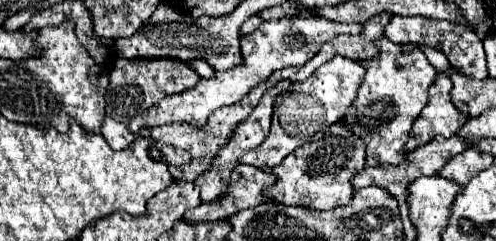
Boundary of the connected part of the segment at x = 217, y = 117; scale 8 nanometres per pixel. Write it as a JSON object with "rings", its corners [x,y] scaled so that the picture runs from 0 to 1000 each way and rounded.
{"rings":[[[522,344],[518,361],[510,361],[494,411],[486,411],[486,427],[474,427],[470,444],[446,444],[446,461],[433,461],[429,477],[421,477],[417,510],[413,519],[389,519],[389,510],[341,510],[341,519],[329,519],[329,527],[304,527],[300,535],[300,560],[313,577],[313,585],[325,585],[325,593],[341,593],[349,610],[365,610],[373,618],[381,643],[385,643],[385,668],[377,685],[341,685],[341,718],[349,726],[349,743],[357,751],[393,751],[397,726],[405,726],[409,710],[421,701],[421,660],[429,643],[438,643],[438,627],[446,618],[446,602],[454,602],[454,577],[462,577],[462,544],[470,544],[470,527],[478,510],[486,510],[486,494],[494,494],[494,477],[502,477],[502,461],[510,461],[510,444],[518,444],[526,394],[534,386],[534,344]]]}

